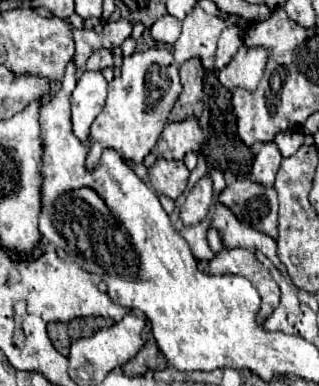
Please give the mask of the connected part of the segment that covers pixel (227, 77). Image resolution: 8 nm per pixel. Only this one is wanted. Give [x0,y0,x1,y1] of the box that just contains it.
[217,44,271,92]

